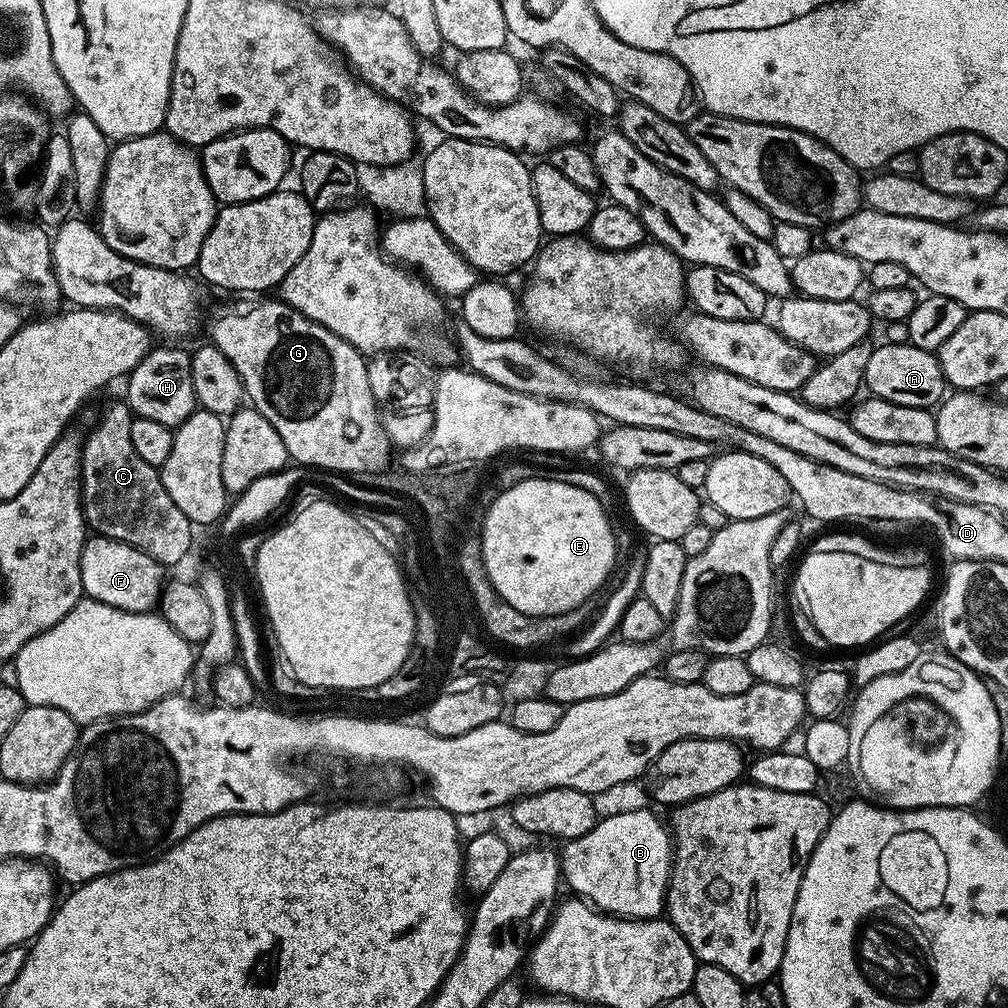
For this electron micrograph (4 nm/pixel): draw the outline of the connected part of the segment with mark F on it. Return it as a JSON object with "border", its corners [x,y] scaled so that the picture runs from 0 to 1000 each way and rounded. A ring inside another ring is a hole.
{"border":[[[94,530],[83,537],[79,564],[83,591],[105,597],[105,601],[113,601],[117,605],[152,606],[158,600],[159,588],[165,578],[164,564],[156,556],[127,540]]]}

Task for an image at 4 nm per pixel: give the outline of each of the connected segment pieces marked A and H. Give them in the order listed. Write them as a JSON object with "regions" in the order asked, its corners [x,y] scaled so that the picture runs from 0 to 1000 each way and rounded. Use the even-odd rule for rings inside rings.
{"regions":[[[[882,341],[869,343],[859,362],[857,381],[864,392],[879,399],[891,399],[891,403],[928,406],[938,396],[938,378],[935,371],[933,355],[929,349],[920,349],[906,341]]],[[[152,344],[147,352],[141,355],[141,359],[137,359],[135,366],[128,369],[125,374],[127,404],[135,413],[161,419],[161,423],[172,427],[178,425],[196,405],[192,391],[192,379],[188,376],[189,358],[189,352],[179,345]]]]}

